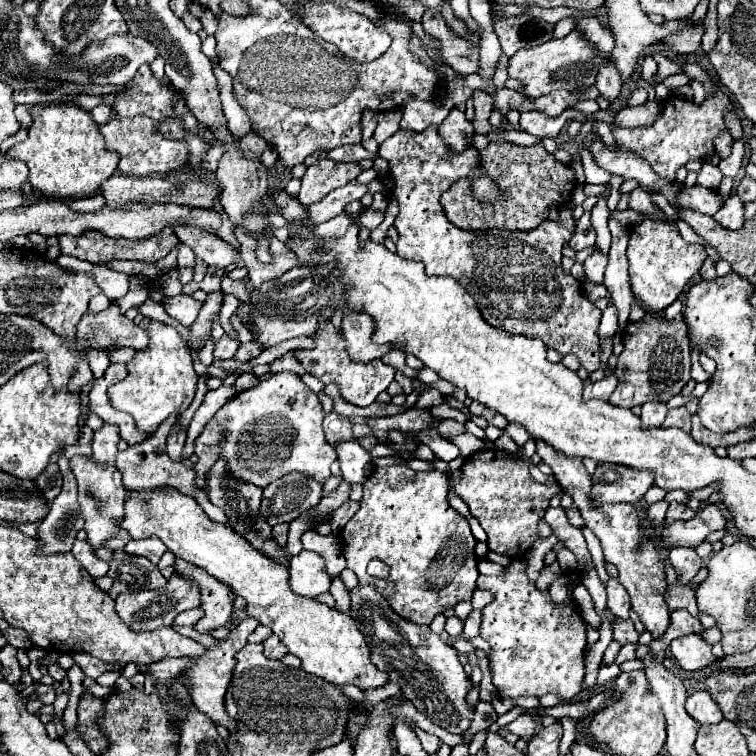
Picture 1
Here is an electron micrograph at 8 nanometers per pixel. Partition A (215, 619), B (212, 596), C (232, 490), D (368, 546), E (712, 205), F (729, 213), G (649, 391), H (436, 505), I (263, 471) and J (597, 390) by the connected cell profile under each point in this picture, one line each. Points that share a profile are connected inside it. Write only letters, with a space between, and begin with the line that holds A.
A B
C
D H
E
F
G
I
J

